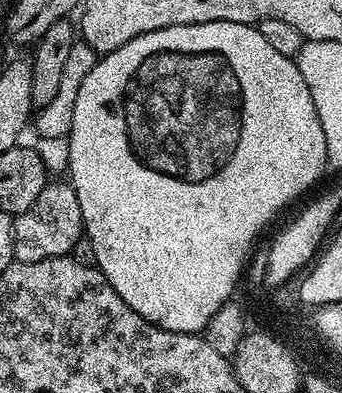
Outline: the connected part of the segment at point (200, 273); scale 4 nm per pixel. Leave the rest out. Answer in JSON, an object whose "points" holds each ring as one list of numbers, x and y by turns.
{"points":[[232,21,193,23,192,25,156,29,120,45,120,49,105,52,95,62,92,73,88,73,88,77,84,77,84,85,80,85,80,94,76,97,76,113,72,113,72,129,68,136,68,142,70,144,68,182,74,188,76,197,80,201,84,235,87,240,90,238,90,247,94,250,95,260,93,259,93,262,98,270,110,282,112,289,116,289,116,293,120,293,124,302,133,311,140,313,140,317,144,317,148,322,154,323,158,327,189,335,205,332,208,321,216,313,216,309,231,302,233,295,230,294,233,293,234,286,239,286,240,283,238,263,242,263,242,255,246,255,246,243,250,243,250,239,254,237,254,231,258,231,258,227,262,227,262,223,266,223,266,215,270,215,270,211,274,211,274,207,278,207,278,203,286,203,286,199,290,199,290,195,294,195,294,191,302,191,302,187,306,187,306,183,310,183,310,179,314,179,314,175,318,175,318,167,323,167,322,150,326,148,324,129,320,125,320,117,316,113,312,93,308,89,308,85,304,85,304,77,300,73,297,62,293,58,285,56,284,53,280,53,279,50,272,49,272,46,268,45,268,41,259,33,257,26,249,23,233,23]]}

